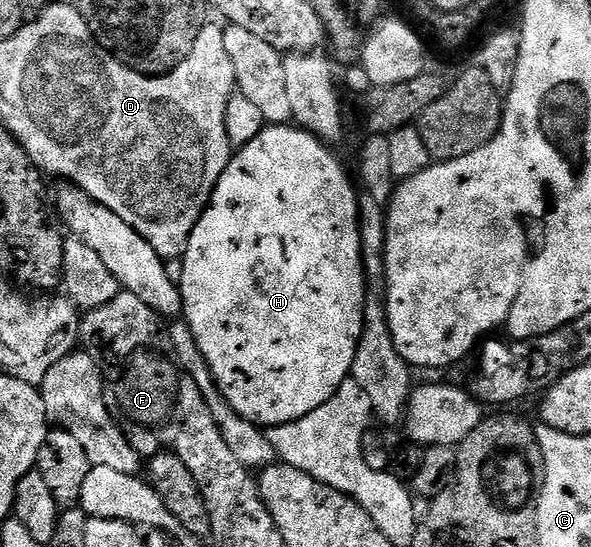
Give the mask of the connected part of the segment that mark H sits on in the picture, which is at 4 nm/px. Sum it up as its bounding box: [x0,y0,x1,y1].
[179,124,366,428]

